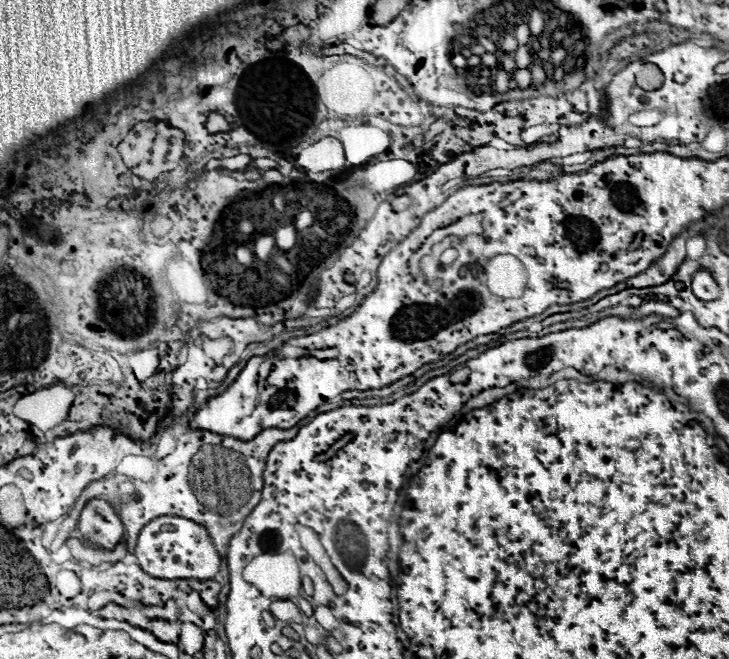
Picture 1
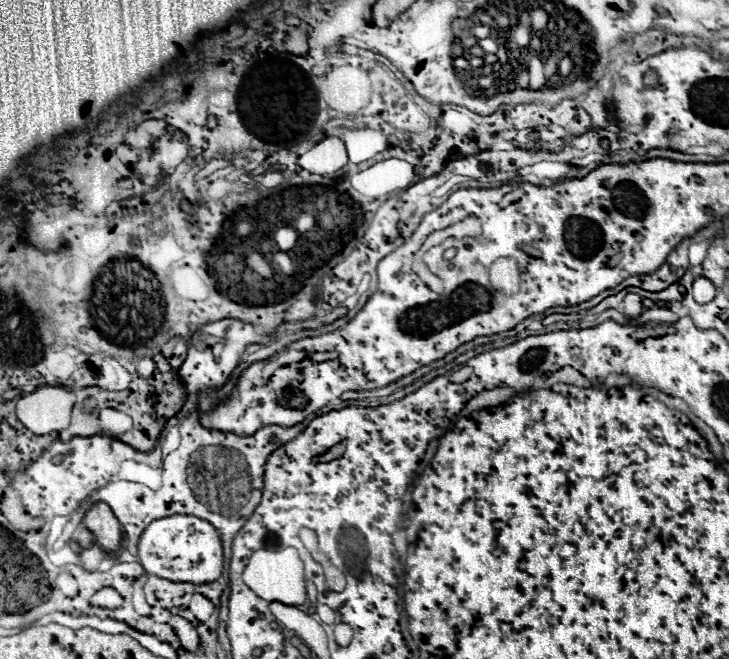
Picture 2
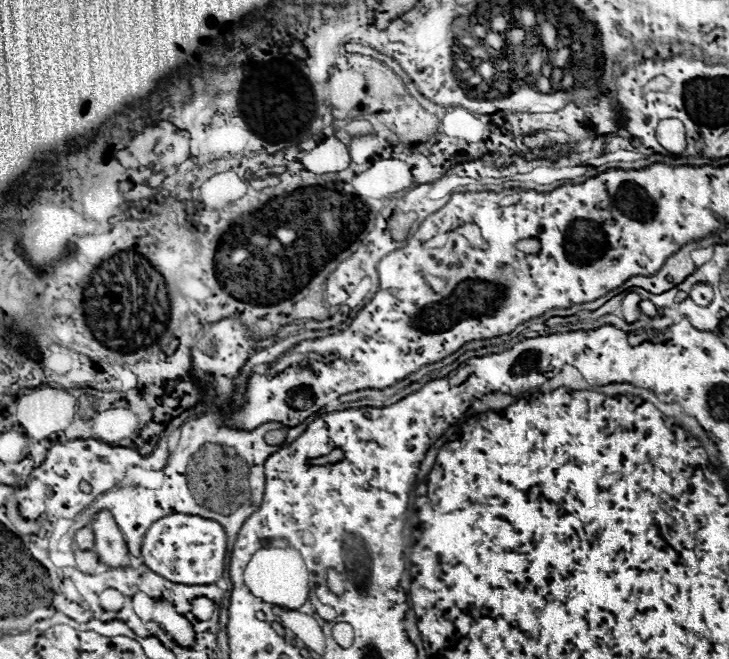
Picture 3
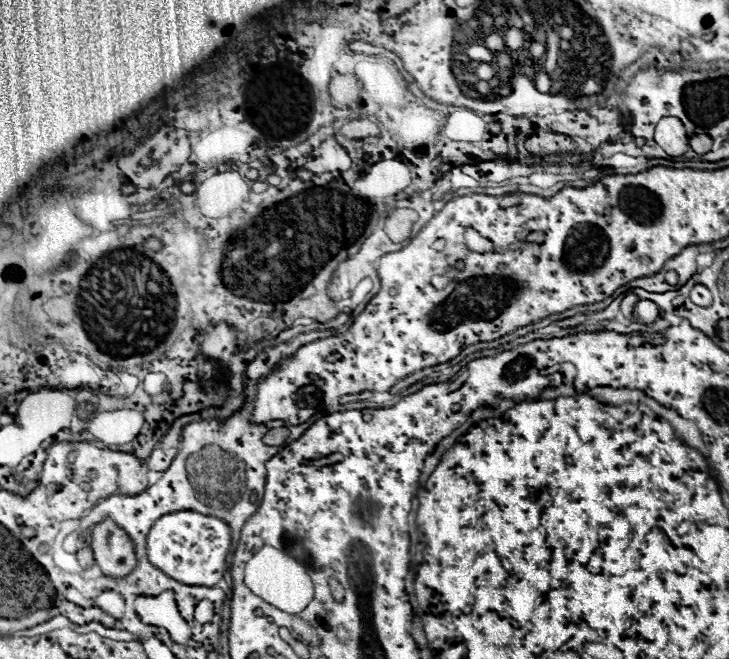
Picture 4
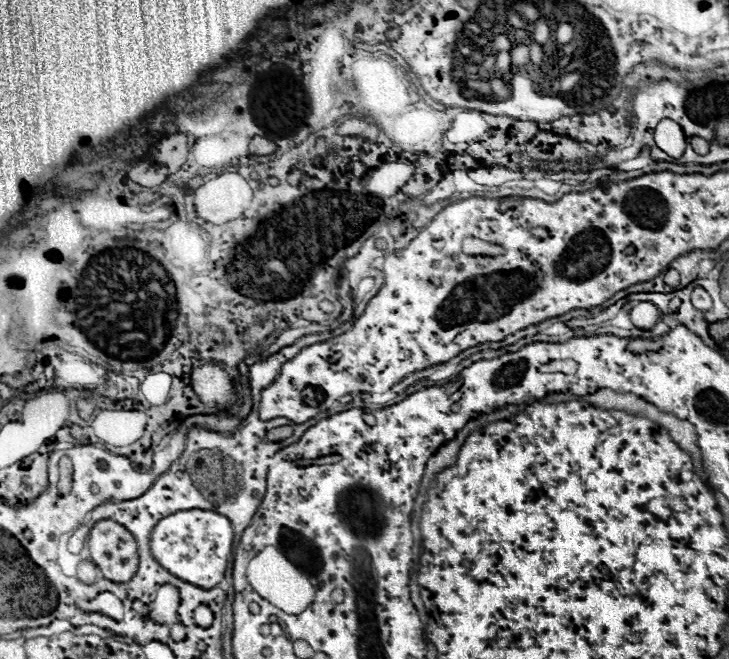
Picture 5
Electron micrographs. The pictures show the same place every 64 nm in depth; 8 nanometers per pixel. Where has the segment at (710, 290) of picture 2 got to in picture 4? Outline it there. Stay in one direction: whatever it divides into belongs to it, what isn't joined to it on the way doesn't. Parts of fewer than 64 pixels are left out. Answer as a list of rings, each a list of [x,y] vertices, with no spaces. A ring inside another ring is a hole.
[[[696,284],[696,286],[692,288],[692,292],[690,292],[690,300],[692,300],[696,306],[708,306],[708,304],[712,302],[712,294],[710,294],[710,290],[708,290],[706,286]]]

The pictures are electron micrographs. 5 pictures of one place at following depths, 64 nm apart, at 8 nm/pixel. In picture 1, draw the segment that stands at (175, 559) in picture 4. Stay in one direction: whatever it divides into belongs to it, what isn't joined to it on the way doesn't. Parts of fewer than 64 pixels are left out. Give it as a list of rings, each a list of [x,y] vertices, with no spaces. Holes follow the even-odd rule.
[[[160,516],[148,522],[138,536],[134,554],[138,558],[138,566],[146,574],[162,580],[180,580],[180,578],[208,580],[216,576],[220,566],[220,556],[206,528],[188,518],[178,516]]]

